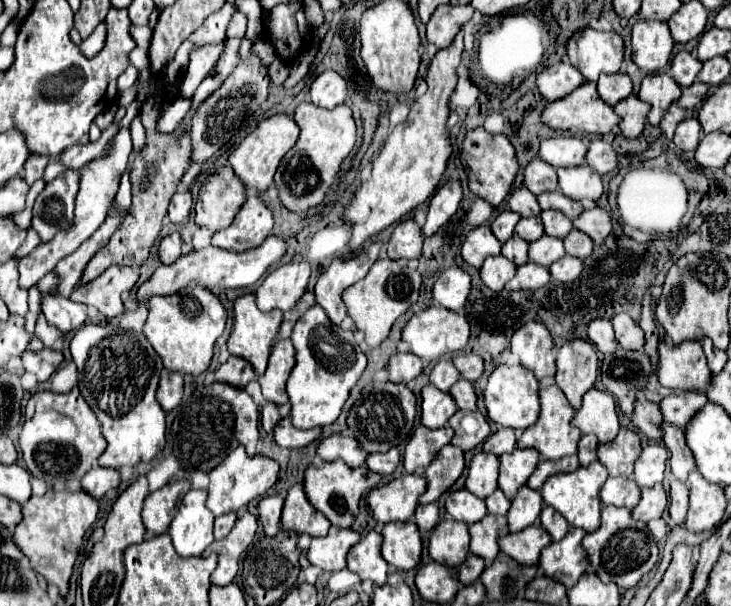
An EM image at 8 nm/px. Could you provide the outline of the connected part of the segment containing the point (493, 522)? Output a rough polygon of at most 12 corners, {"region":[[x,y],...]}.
{"region":[[487,514],[469,526],[471,552],[493,562],[507,518]]}

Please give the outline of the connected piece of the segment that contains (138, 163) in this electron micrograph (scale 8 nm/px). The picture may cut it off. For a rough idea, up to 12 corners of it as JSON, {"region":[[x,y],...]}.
{"region":[[163,94],[141,110],[147,148],[131,162],[133,204],[87,264],[141,266],[189,166],[189,134],[155,132]]}

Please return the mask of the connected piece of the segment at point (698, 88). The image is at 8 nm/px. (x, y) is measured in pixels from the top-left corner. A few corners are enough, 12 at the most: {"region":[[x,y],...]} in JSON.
{"region":[[695,82],[683,88],[675,104],[693,110],[707,98],[709,86]]}

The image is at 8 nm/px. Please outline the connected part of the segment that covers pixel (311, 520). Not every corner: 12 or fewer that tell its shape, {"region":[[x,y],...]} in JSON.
{"region":[[303,484],[289,488],[283,530],[325,536],[331,522],[309,504]]}

